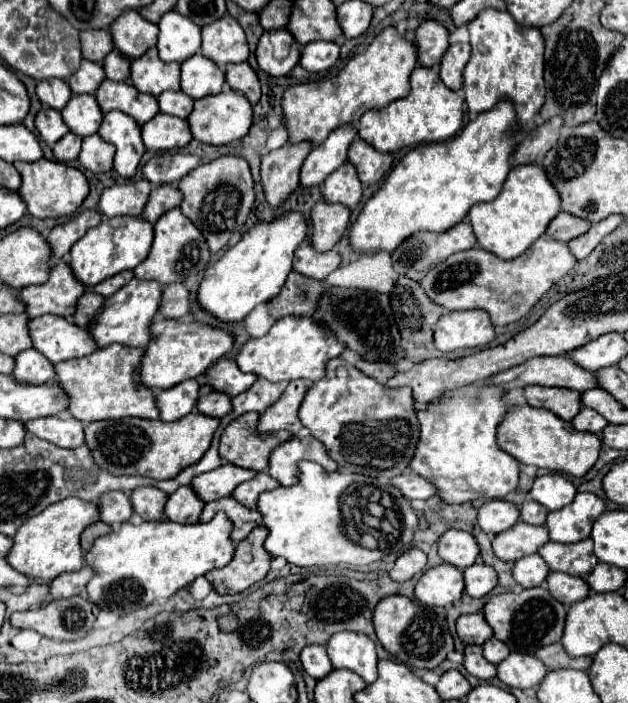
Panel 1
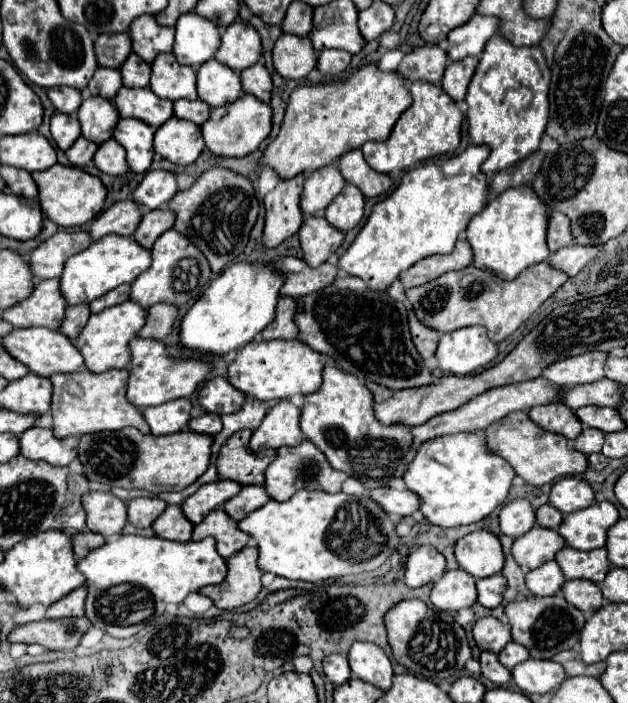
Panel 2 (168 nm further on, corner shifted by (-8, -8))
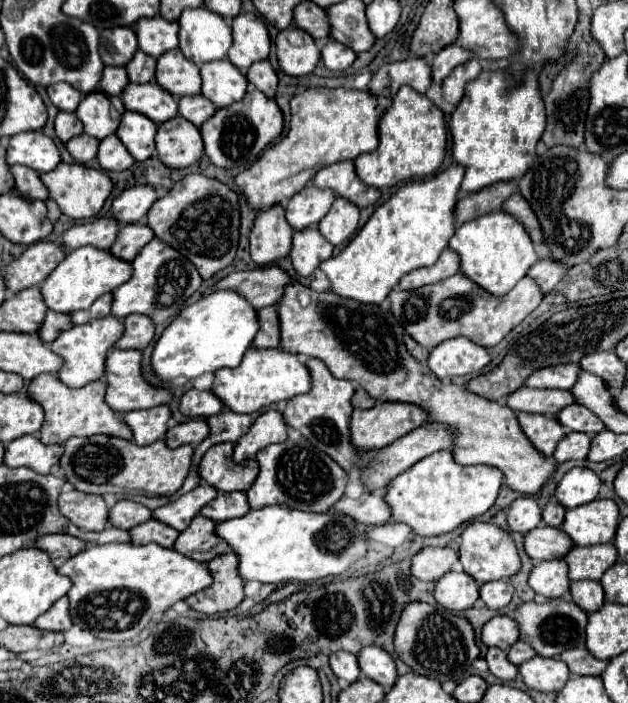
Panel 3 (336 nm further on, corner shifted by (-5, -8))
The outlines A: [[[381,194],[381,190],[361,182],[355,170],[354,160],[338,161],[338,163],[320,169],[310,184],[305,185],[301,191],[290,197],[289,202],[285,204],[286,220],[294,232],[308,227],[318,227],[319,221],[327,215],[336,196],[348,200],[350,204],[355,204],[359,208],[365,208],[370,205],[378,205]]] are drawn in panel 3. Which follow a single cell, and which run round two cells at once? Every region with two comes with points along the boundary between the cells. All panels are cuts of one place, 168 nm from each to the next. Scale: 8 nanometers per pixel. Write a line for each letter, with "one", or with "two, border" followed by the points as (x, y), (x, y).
A: two, border (311, 183), (322, 188), (330, 188), (336, 195)

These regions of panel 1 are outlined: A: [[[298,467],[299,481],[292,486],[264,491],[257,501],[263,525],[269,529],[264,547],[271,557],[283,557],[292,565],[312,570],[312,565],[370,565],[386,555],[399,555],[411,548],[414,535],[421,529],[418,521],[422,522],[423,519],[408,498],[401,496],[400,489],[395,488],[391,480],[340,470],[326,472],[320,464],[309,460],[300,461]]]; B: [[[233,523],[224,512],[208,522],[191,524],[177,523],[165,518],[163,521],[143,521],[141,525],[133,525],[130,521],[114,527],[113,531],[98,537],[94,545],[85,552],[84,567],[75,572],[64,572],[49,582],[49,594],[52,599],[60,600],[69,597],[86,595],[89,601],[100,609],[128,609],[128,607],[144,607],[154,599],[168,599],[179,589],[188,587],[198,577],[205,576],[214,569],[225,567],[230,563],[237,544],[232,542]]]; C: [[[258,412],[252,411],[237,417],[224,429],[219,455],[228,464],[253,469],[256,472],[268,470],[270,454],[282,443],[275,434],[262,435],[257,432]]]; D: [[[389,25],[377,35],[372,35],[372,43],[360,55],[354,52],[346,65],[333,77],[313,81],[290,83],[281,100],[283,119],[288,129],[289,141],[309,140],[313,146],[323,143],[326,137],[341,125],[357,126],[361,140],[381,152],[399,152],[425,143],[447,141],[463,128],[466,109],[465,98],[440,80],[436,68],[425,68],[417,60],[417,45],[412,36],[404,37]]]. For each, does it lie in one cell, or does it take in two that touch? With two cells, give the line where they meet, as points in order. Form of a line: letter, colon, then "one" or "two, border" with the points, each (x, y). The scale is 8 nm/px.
A: one
B: two, border (85, 564), (92, 569), (92, 575), (86, 585), (86, 594)
C: one
D: two, border (419, 65), (409, 74), (407, 95), (382, 107), (370, 108), (357, 126)

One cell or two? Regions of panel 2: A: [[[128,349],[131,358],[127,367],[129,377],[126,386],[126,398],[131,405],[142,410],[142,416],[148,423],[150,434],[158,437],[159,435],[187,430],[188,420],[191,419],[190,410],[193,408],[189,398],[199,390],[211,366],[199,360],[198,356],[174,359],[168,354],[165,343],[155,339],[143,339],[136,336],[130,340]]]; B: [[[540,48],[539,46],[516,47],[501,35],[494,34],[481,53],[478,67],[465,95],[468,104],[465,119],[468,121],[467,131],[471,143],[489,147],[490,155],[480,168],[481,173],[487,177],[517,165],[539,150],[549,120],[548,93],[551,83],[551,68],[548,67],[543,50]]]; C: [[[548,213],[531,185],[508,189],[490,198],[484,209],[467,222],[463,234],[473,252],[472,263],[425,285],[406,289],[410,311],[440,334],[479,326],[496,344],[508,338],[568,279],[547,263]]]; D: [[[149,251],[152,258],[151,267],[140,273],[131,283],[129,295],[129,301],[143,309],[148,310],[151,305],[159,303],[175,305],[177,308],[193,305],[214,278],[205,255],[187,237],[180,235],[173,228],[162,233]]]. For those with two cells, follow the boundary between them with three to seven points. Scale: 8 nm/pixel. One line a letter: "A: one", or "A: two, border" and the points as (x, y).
A: two, border (188, 398), (174, 398), (161, 404), (146, 406), (142, 410)
B: one
C: two, border (546, 260), (528, 266), (511, 280), (504, 280), (489, 270), (471, 264)
D: one

